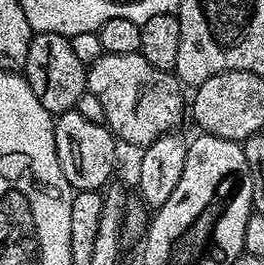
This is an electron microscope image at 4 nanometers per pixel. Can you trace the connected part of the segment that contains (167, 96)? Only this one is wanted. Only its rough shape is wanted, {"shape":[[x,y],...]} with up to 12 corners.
{"shape":[[104,53],[87,91],[121,143],[149,146],[186,118],[171,71]]}

